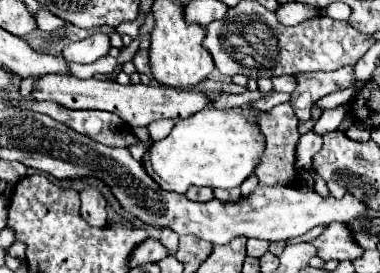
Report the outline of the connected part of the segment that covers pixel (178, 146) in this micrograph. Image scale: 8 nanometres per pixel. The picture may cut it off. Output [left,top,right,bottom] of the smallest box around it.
[145,107,267,195]

